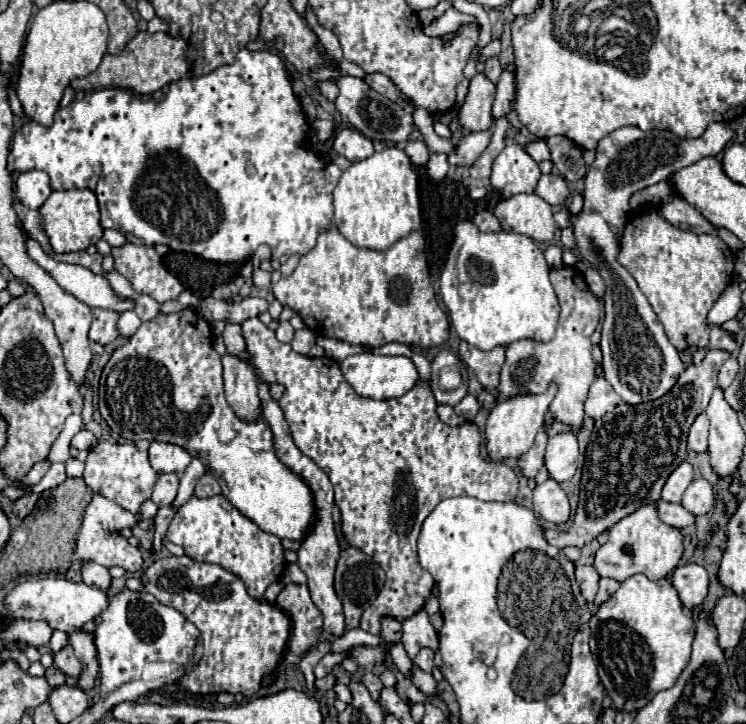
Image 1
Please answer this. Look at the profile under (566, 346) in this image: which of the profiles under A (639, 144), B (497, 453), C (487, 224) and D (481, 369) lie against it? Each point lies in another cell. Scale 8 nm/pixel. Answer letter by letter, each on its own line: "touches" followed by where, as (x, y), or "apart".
A: touches (601, 312)
B: touches (535, 393)
C: apart
D: touches (500, 371)

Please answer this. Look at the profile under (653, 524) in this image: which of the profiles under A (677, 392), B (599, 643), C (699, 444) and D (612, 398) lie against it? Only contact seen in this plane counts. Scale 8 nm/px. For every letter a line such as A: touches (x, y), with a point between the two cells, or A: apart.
A: touches (629, 514)
B: touches (646, 576)
C: apart
D: apart

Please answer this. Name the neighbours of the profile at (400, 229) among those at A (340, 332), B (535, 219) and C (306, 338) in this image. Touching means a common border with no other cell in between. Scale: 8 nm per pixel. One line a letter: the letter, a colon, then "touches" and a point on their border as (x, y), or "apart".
A: touches (373, 249)
B: apart
C: apart

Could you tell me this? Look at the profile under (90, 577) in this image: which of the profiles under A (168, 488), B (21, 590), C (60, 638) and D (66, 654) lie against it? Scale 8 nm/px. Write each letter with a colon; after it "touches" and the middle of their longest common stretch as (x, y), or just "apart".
A: apart
B: touches (94, 586)
C: apart
D: apart

